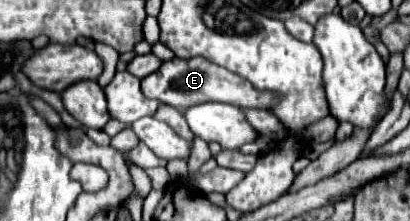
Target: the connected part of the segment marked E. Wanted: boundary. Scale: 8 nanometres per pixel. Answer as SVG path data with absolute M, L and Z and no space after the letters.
M174 57L170 61L164 61L158 71L142 79L142 93L150 99L158 99L160 103L172 105L178 111L186 111L188 107L200 103L228 103L242 109L270 109L280 101L278 93L258 91L236 73L226 71L224 67L214 65L204 57L192 57L192 59Z

